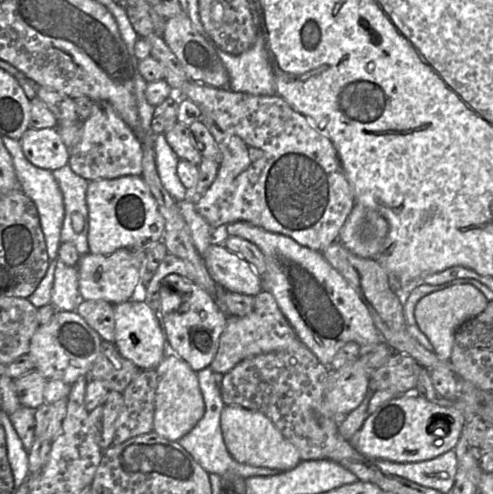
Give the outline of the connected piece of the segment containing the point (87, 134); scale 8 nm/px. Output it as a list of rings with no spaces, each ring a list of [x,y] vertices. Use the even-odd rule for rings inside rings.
[[[104,100],[93,101],[90,116],[80,122],[80,138],[69,149],[68,165],[72,171],[87,181],[127,175],[141,176],[142,158],[143,149],[139,138],[112,105]]]

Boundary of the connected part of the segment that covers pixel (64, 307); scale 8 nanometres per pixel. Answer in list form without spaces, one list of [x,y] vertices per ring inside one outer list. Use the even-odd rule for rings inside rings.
[[[57,259],[50,304],[56,311],[75,311],[81,300],[77,267]]]

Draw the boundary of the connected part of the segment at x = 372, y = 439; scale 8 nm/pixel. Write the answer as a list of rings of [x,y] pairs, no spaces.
[[[415,393],[401,394],[377,407],[349,441],[365,457],[397,463],[433,459],[456,447],[465,418],[454,406],[432,403]]]

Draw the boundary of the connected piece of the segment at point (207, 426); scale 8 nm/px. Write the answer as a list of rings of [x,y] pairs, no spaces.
[[[209,366],[196,373],[205,403],[205,412],[194,428],[177,442],[207,473],[215,473],[220,477],[225,474],[234,474],[242,478],[248,478],[250,476],[267,476],[280,473],[280,471],[270,468],[242,464],[233,459],[225,446],[220,427],[220,415],[225,406],[221,398],[221,388],[219,388],[214,377],[214,372],[209,368]]]

